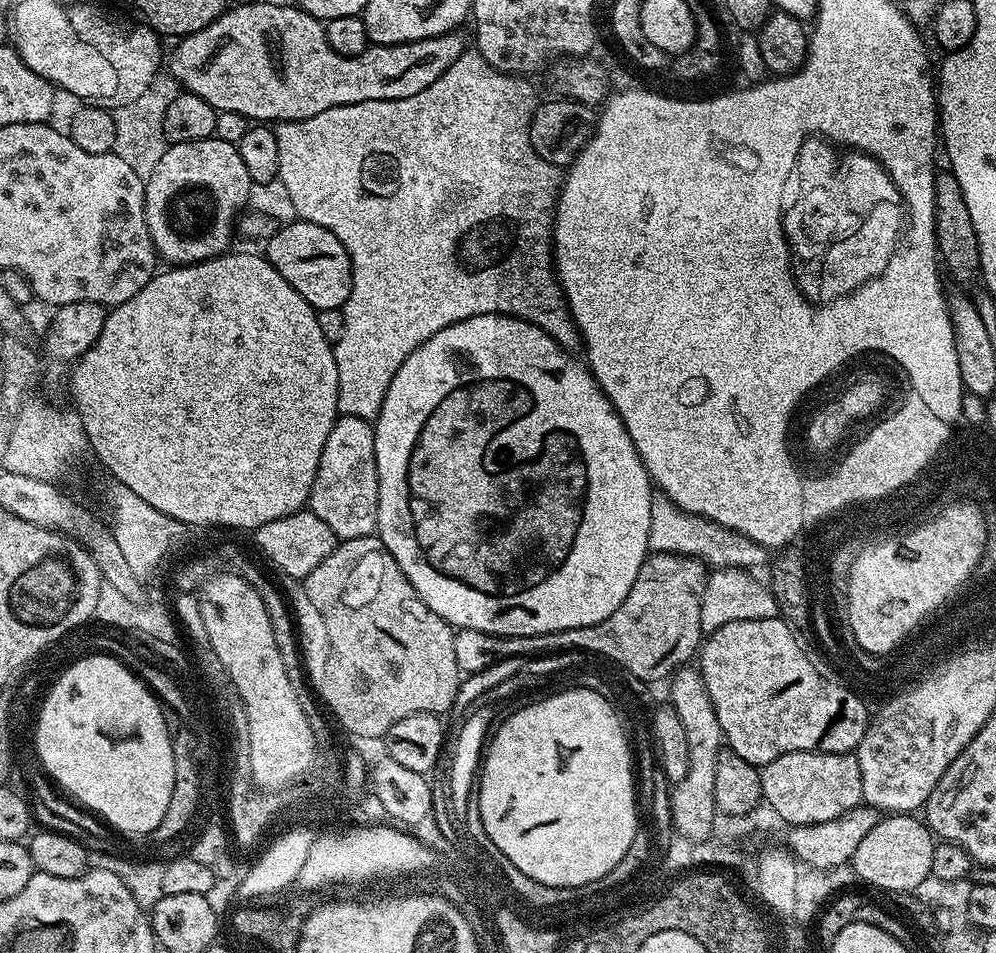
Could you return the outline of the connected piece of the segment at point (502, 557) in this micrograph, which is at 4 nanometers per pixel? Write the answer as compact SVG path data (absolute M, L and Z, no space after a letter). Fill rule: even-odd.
M478 314L474 318L454 322L454 326L446 326L446 330L438 330L438 334L434 334L434 338L422 342L422 346L418 346L418 350L414 350L414 354L410 354L410 358L406 358L406 362L402 362L402 366L398 366L398 374L394 374L394 382L390 382L390 390L386 390L382 410L376 415L374 421L376 430L374 450L376 451L376 465L378 466L378 522L376 523L376 532L380 541L386 546L386 550L390 550L390 554L394 554L394 562L398 562L398 566L402 570L402 574L406 574L410 586L414 586L418 598L422 598L422 602L426 602L426 606L430 606L430 610L434 610L434 614L438 614L444 621L451 624L453 629L482 630L486 634L494 634L495 636L537 636L551 632L565 632L575 628L589 628L606 618L610 618L610 614L614 614L614 610L618 610L618 606L622 606L626 594L630 594L630 586L634 586L634 578L638 578L638 570L650 555L648 539L650 538L650 502L654 495L653 482L648 476L646 466L642 462L630 434L626 430L624 419L616 412L616 407L606 393L600 389L600 383L593 376L592 369L583 359L575 360L576 358L573 353L558 346L558 342L554 342L554 338L550 338L550 334L546 334L546 330L542 330L525 320L520 320L517 316ZM440 396L444 396L444 420L440 420L440 408L436 408L436 404L440 404Z

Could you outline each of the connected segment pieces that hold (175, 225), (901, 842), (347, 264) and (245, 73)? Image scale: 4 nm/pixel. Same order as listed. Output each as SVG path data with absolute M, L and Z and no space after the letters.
M218 139L199 140L198 142L178 142L168 144L162 160L154 172L144 181L145 186L145 220L149 236L153 240L161 261L169 260L172 266L197 264L203 260L212 260L229 251L234 236L234 225L245 211L244 203L254 191L250 174L238 154L235 144Z
M888 814L878 821L874 830L870 830L870 834L866 834L866 838L862 838L862 842L858 842L858 850L854 850L850 868L853 868L857 881L866 876L868 880L873 880L874 887L877 884L884 884L884 887L908 888L915 893L919 889L919 884L931 877L937 843L937 837L932 835L932 831L928 829L923 819L912 814Z
M299 218L293 219L293 224L285 223L278 231L269 235L266 240L268 252L266 258L310 302L317 310L343 309L346 298L350 298L352 285L352 263L346 254L346 246L330 234L322 226L314 226L314 222L306 222Z
M291 3L288 4L240 4L237 8L229 7L218 19L210 22L210 26L198 30L193 36L183 37L177 43L180 45L173 50L172 57L169 60L167 57L167 71L177 80L183 91L193 92L198 98L210 102L210 106L215 108L217 112L242 114L250 122L279 122L281 120L314 118L314 114L322 114L322 110L330 110L334 106L350 106L354 102L401 100L402 98L410 98L414 94L422 94L422 90L426 90L426 86L430 86L430 82L438 82L438 78L442 78L442 74L446 74L446 70L450 70L450 66L454 66L454 62L458 62L458 58L466 51L463 31L457 30L409 44L372 44L362 54L343 56L330 46L328 36L324 32L324 24L321 21L315 20L313 16L303 12L301 8L297 8Z

